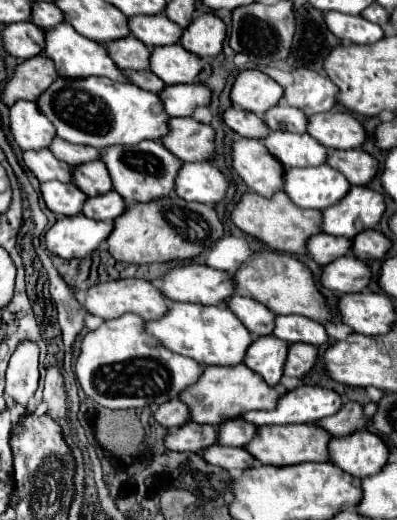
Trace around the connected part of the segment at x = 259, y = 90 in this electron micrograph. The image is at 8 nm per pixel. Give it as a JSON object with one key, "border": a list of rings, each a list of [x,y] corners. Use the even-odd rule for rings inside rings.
{"border":[[[259,69],[241,71],[231,89],[231,101],[251,113],[263,115],[283,99],[283,87]]]}

